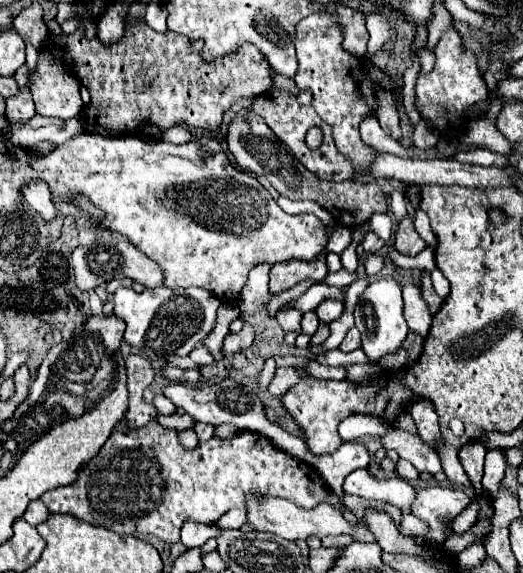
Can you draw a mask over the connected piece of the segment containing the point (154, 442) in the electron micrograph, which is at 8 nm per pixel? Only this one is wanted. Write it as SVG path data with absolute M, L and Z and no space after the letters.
M149 421L141 429L131 429L129 433L113 429L99 455L93 457L85 469L81 469L79 479L69 487L57 487L43 493L41 501L51 513L69 513L91 525L101 525L121 535L149 533L167 543L177 543L183 521L215 523L229 509L243 507L245 493L283 497L303 509L313 509L321 501L333 501L335 505L339 503L335 493L325 485L325 481L321 481L321 475L309 463L297 461L259 433L237 433L237 437L229 441L217 441L213 437L195 449L183 449L179 445L177 431L165 429L155 421Z

